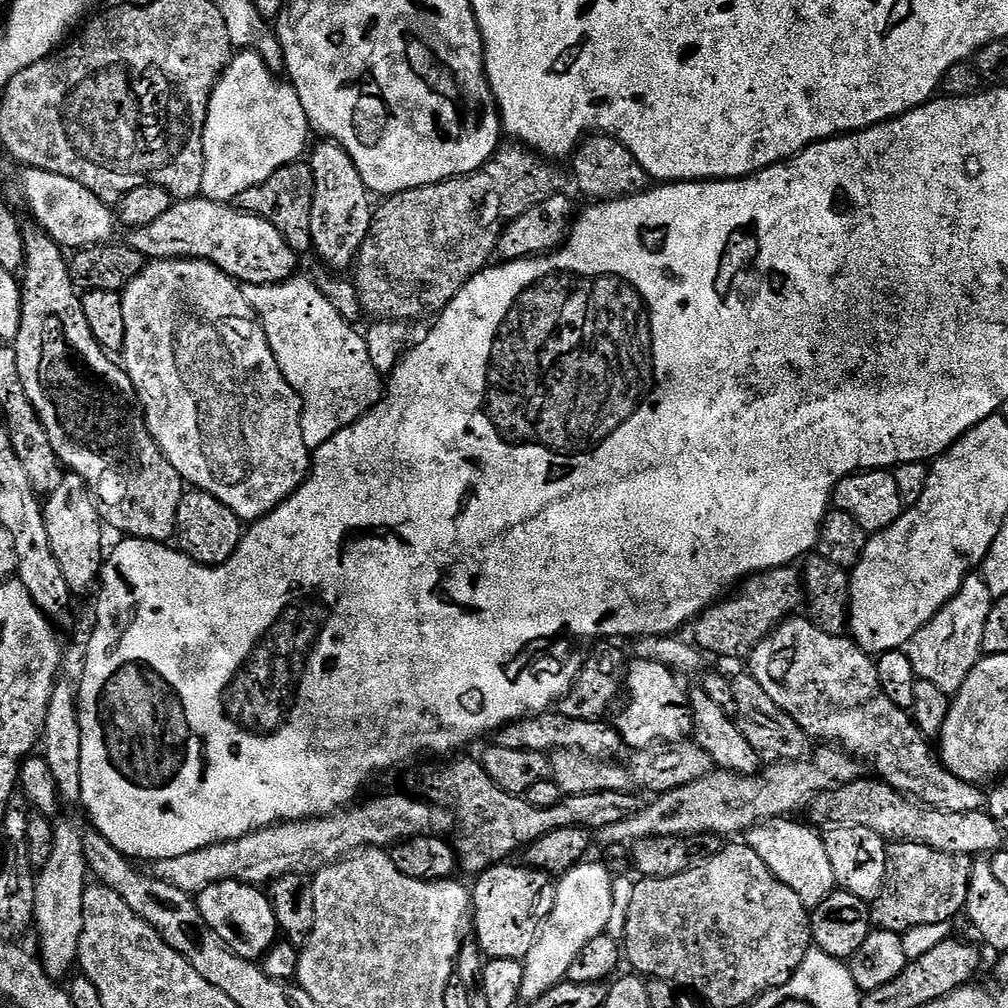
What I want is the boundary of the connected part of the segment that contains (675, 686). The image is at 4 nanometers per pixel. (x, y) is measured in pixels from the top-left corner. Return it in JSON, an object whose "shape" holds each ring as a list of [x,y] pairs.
{"shape":[[[633,659],[628,664],[626,677],[626,700],[628,705],[617,714],[614,727],[629,749],[652,748],[656,744],[679,744],[693,735],[692,705],[689,689],[684,689],[683,679],[676,672],[657,662]]]}

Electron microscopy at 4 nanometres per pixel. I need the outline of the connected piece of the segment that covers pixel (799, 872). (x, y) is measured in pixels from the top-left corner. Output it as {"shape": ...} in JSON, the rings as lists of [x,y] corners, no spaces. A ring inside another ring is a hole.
{"shape":[[[796,818],[763,820],[746,832],[746,842],[754,854],[766,862],[768,869],[783,884],[790,886],[790,890],[794,890],[794,894],[798,894],[798,898],[802,898],[804,905],[811,910],[818,907],[831,892],[837,891],[837,887],[823,835],[815,827],[805,824],[799,824]]]}

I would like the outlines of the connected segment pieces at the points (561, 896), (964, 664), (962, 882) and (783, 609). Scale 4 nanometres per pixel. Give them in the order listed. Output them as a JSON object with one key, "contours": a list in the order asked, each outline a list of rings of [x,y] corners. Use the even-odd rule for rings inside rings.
{"contours":[[[[581,861],[557,881],[554,909],[542,924],[538,938],[524,956],[520,1002],[531,1004],[568,975],[579,950],[591,939],[603,935],[609,926],[613,906],[613,873],[602,864]]],[[[983,575],[967,576],[958,594],[954,594],[954,598],[950,598],[950,602],[946,602],[946,606],[942,606],[942,610],[938,610],[938,614],[934,614],[934,618],[930,618],[930,622],[926,622],[926,626],[922,626],[906,645],[917,677],[934,682],[934,686],[943,692],[959,692],[982,659],[982,634],[986,634],[986,618],[990,618],[993,603],[994,597]]],[[[893,841],[886,846],[887,878],[879,896],[872,902],[872,923],[882,930],[906,933],[914,927],[952,922],[955,915],[967,907],[969,896],[970,874],[972,873],[973,857],[948,854],[946,851],[934,850],[922,843]]],[[[799,567],[771,568],[769,572],[757,572],[755,576],[747,577],[731,594],[725,595],[723,599],[696,617],[694,621],[694,629],[696,628],[694,644],[700,652],[708,656],[710,654],[721,656],[724,660],[747,661],[752,651],[758,646],[758,642],[766,639],[783,620],[797,615],[805,607],[805,604],[804,573]]]]}

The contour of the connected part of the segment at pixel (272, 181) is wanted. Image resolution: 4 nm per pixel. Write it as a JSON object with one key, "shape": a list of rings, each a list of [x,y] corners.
{"shape":[[[297,162],[282,166],[282,170],[270,174],[270,178],[266,178],[266,182],[262,182],[258,186],[250,186],[250,190],[238,194],[234,204],[241,212],[249,212],[251,216],[257,216],[270,222],[270,226],[274,226],[278,230],[278,234],[282,234],[282,238],[286,238],[286,242],[297,254],[304,254],[304,252],[313,251],[310,232],[310,214],[313,202],[314,174],[311,163]]]}

